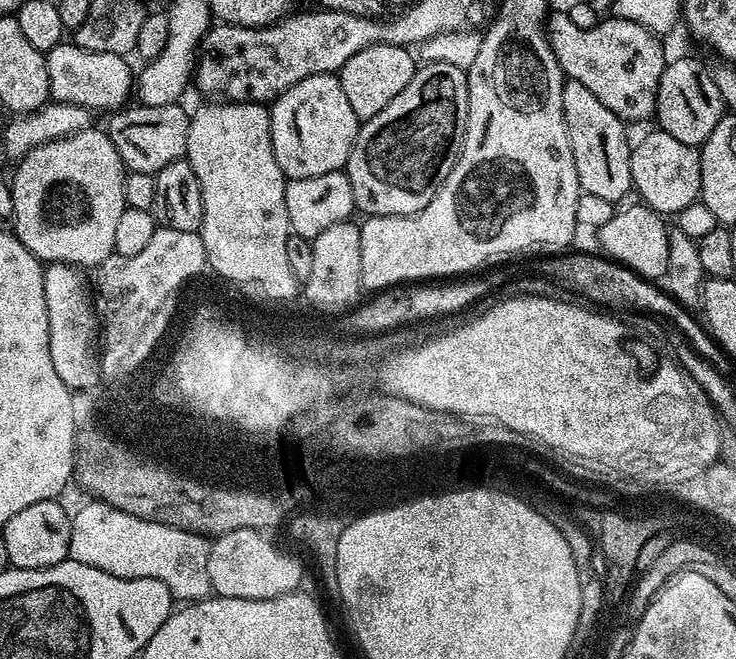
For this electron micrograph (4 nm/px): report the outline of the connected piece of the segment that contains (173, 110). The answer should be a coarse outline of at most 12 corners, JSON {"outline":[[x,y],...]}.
{"outline":[[125,106],[106,125],[128,172],[186,156],[189,113]]}

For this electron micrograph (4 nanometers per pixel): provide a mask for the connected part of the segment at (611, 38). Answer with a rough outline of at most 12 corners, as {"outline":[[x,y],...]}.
{"outline":[[553,11],[567,79],[620,120],[651,121],[666,63],[638,22],[592,28]]}

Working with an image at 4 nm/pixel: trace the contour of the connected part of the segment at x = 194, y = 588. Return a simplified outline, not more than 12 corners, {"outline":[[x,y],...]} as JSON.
{"outline":[[93,499],[71,559],[154,578],[180,602],[213,595],[209,541]]}

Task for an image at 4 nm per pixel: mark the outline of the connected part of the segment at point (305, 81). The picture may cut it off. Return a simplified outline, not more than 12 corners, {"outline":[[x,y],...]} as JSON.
{"outline":[[339,75],[271,101],[288,180],[341,171],[361,120]]}

